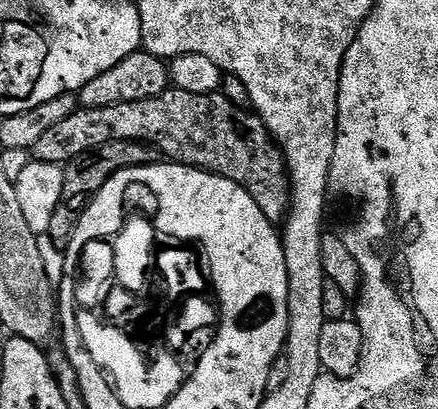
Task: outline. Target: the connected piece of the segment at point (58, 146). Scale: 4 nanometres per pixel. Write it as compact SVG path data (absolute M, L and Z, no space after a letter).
M169 87L166 92L154 99L138 99L134 103L114 103L110 107L89 109L78 107L74 115L70 115L70 119L62 119L62 123L50 127L50 131L42 134L38 143L34 143L30 157L33 161L54 163L63 167L78 155L115 141L141 141L143 145L155 147L169 162L188 165L191 169L201 169L204 173L213 173L230 179L251 195L268 221L280 223L287 218L292 187L288 183L288 164L284 161L283 151L264 126L261 117L248 109L234 107L234 103L230 103L230 99L226 99L223 92L194 95L190 91Z

